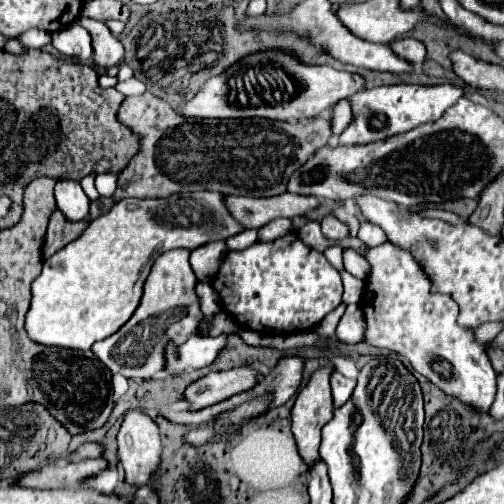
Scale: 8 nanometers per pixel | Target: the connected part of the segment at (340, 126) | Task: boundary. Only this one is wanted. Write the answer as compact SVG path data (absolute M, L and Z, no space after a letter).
M341 100L335 108L335 114L333 114L333 134L341 134L345 130L345 126L349 124L351 120L351 108L349 108L349 102L347 100Z

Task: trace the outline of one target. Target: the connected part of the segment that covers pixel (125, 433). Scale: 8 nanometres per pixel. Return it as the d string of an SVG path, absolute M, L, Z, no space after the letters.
M141 408L125 414L117 434L119 460L125 468L125 480L137 488L151 484L151 474L161 460L159 426Z

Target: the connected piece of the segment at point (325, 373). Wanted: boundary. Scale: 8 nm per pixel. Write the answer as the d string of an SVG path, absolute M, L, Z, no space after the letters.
M331 366L319 368L313 372L309 384L299 392L295 406L291 410L293 416L293 436L297 440L297 448L303 460L311 466L319 458L319 442L321 428L333 418L333 398L329 388Z

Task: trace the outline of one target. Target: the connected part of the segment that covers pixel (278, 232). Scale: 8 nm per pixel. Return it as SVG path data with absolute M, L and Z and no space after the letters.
M277 218L277 220L271 220L269 224L265 224L263 228L259 228L258 240L271 242L271 240L277 240L277 238L289 234L291 230L293 230L291 220L287 220L287 218Z

